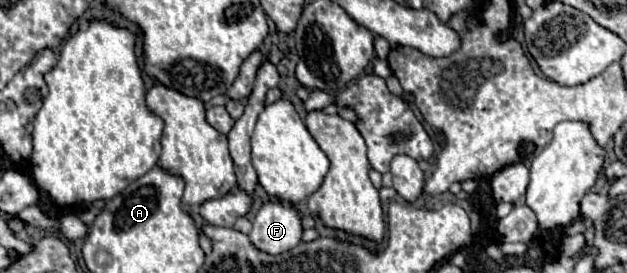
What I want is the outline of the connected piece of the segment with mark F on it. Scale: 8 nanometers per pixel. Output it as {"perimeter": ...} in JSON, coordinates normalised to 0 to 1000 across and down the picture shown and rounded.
{"perimeter":[[[427,740],[411,769],[396,872],[415,923],[459,923],[482,872],[478,784],[469,769],[469,755],[450,740]]]}

